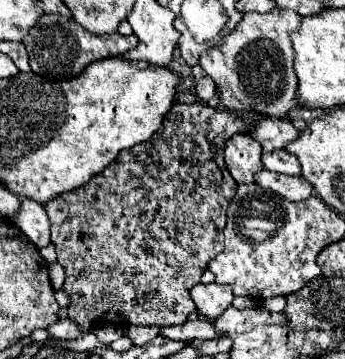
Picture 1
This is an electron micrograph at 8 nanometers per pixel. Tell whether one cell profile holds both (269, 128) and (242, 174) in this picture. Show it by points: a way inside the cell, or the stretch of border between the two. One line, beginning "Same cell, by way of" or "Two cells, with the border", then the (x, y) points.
Two cells, with the border (250, 134), (253, 138), (255, 138), (257, 142), (260, 142), (260, 145), (262, 146), (262, 153)

